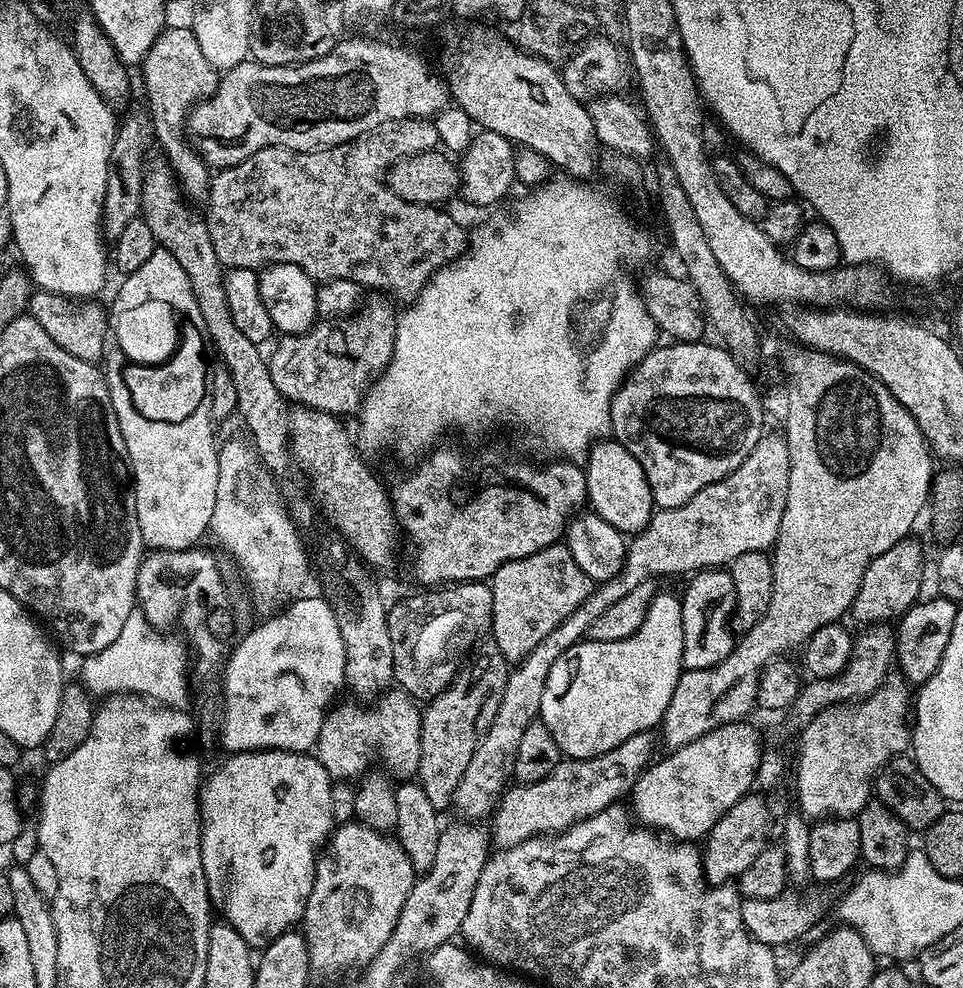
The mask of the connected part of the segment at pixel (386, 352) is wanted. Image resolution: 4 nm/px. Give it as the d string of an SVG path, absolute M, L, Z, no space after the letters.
M372 294L363 301L347 318L339 322L317 322L312 329L297 336L281 335L275 341L276 349L267 357L268 373L274 378L274 386L283 394L284 399L305 408L317 408L320 412L341 414L355 413L364 402L364 394L370 381L383 372L394 354L394 338L398 308L387 295Z

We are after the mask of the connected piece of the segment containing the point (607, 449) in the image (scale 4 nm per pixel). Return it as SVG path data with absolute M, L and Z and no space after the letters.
M605 438L593 445L586 458L586 482L591 511L610 522L610 526L625 534L635 534L648 527L654 511L650 482L646 482L638 458L615 438Z

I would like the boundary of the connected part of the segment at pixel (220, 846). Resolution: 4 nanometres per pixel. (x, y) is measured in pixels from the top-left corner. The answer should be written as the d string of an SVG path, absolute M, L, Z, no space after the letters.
M261 750L259 752L237 752L227 757L221 768L207 773L200 789L200 845L202 846L202 866L208 879L208 899L213 905L224 911L223 919L238 929L242 938L250 946L267 946L272 940L277 940L282 933L295 929L301 923L304 907L310 898L310 890L316 881L316 862L325 847L326 841L334 831L330 794L332 793L333 777L328 775L322 762L315 755L306 752L278 752Z

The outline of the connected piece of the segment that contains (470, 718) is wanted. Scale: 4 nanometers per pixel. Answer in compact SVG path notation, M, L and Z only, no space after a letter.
M480 652L464 669L457 671L451 686L442 695L427 701L420 720L418 783L438 810L453 807L458 782L462 782L462 774L466 774L466 766L470 766L480 739L488 733L498 706L502 706L509 671L509 661L501 652Z

